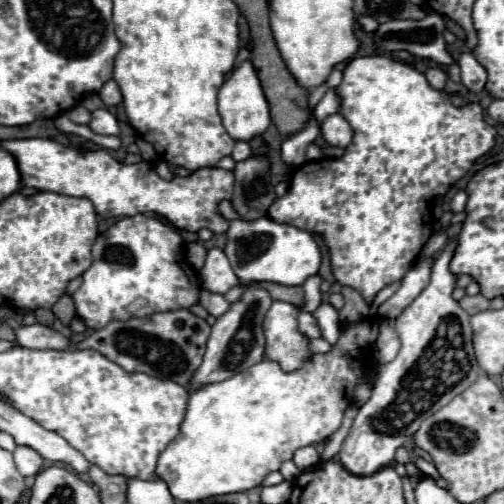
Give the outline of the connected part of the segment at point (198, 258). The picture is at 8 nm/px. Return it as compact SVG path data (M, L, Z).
M189 243L189 245L187 245L187 261L189 261L197 271L203 267L205 255L207 255L207 251L205 251L203 245L199 245L199 243Z

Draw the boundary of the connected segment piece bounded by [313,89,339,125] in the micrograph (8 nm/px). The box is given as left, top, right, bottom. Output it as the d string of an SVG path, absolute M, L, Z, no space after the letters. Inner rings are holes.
M329 89L329 91L325 93L325 97L317 103L313 115L315 115L317 123L321 125L321 121L325 121L325 117L329 117L329 115L333 115L333 113L337 113L337 111L339 111L339 97L335 95L333 89Z

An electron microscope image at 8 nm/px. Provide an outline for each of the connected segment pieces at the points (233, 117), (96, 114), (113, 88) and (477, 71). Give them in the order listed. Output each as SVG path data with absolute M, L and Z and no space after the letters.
M243 61L233 69L233 73L227 77L225 85L219 89L219 113L223 119L223 125L227 133L237 141L249 141L251 137L263 133L271 119L269 119L269 103L265 101L261 83L257 81L257 73L251 65L251 61Z
M97 109L91 113L93 119L89 123L89 127L95 131L95 133L101 133L101 135L119 135L119 125L117 125L117 119L107 111L107 109Z
M107 81L107 83L103 85L103 89L99 91L99 97L101 97L101 101L103 101L107 107L121 103L121 91L119 91L119 87L117 87L115 81Z
M463 53L457 63L461 67L461 81L463 81L463 85L469 91L473 91L473 93L485 91L485 85L487 85L485 67L471 53Z

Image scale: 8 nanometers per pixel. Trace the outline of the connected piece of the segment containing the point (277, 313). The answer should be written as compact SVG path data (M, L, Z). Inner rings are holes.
M273 301L271 309L263 319L265 333L265 353L263 359L277 361L281 369L287 373L301 369L313 351L309 347L309 339L299 331L297 325L299 309L285 301Z

